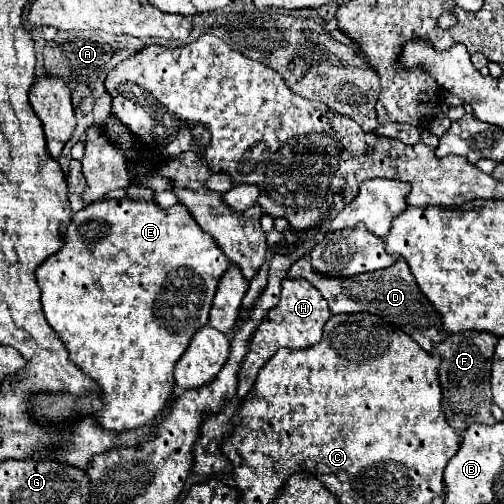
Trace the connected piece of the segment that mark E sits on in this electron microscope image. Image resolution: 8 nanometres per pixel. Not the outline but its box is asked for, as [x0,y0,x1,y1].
[29,198,229,432]

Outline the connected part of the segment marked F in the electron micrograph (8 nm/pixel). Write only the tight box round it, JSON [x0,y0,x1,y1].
[431,332,495,436]

